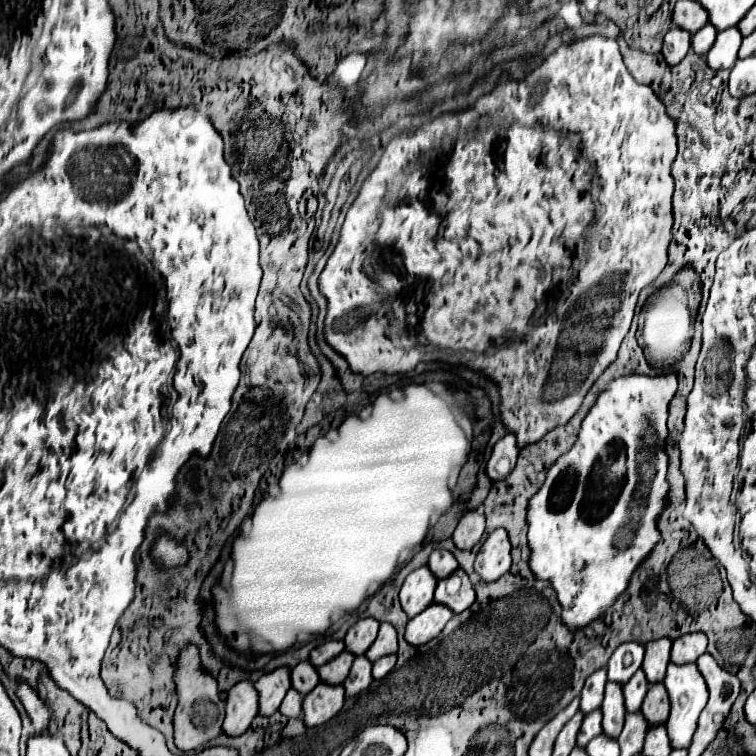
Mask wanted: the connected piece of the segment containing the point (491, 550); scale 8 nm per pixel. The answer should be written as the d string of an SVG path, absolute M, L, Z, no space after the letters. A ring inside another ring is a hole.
M495 529L487 541L481 545L477 559L475 559L475 571L485 583L493 583L499 577L503 577L513 563L511 555L511 543L505 529Z

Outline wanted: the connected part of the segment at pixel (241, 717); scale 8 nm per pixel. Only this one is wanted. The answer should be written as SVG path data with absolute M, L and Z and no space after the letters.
M243 679L231 687L227 695L223 731L227 735L241 735L249 729L253 717L259 711L259 693L253 681Z

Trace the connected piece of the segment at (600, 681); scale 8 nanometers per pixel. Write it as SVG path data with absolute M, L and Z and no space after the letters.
M597 669L593 675L587 677L585 687L581 691L581 711L587 715L601 707L603 701L603 689L607 683L607 669Z

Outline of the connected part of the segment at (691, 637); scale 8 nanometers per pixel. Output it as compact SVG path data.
M689 633L673 641L671 649L671 661L673 663L693 663L699 655L707 651L707 635L705 633Z

